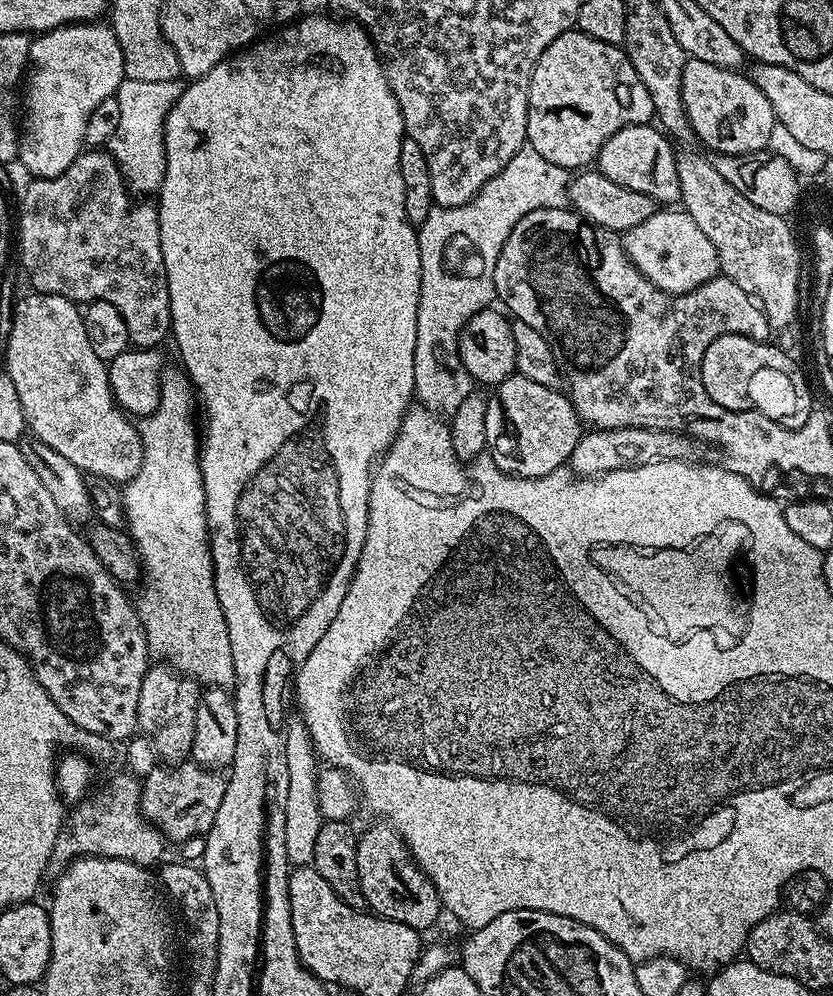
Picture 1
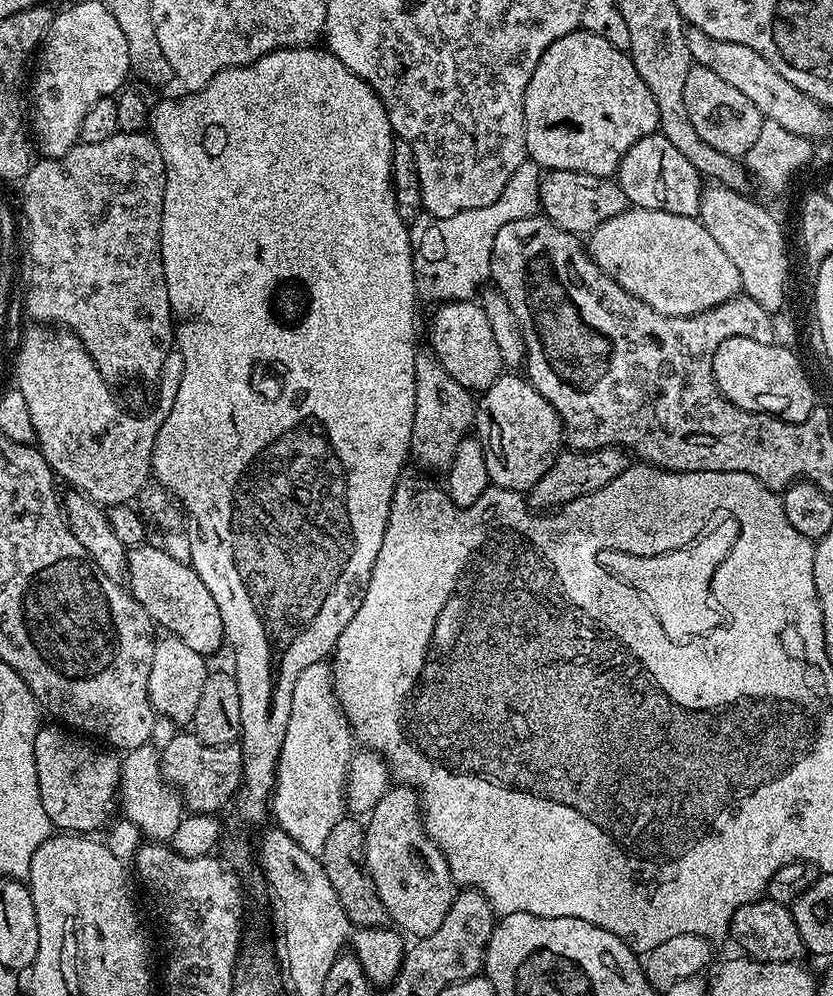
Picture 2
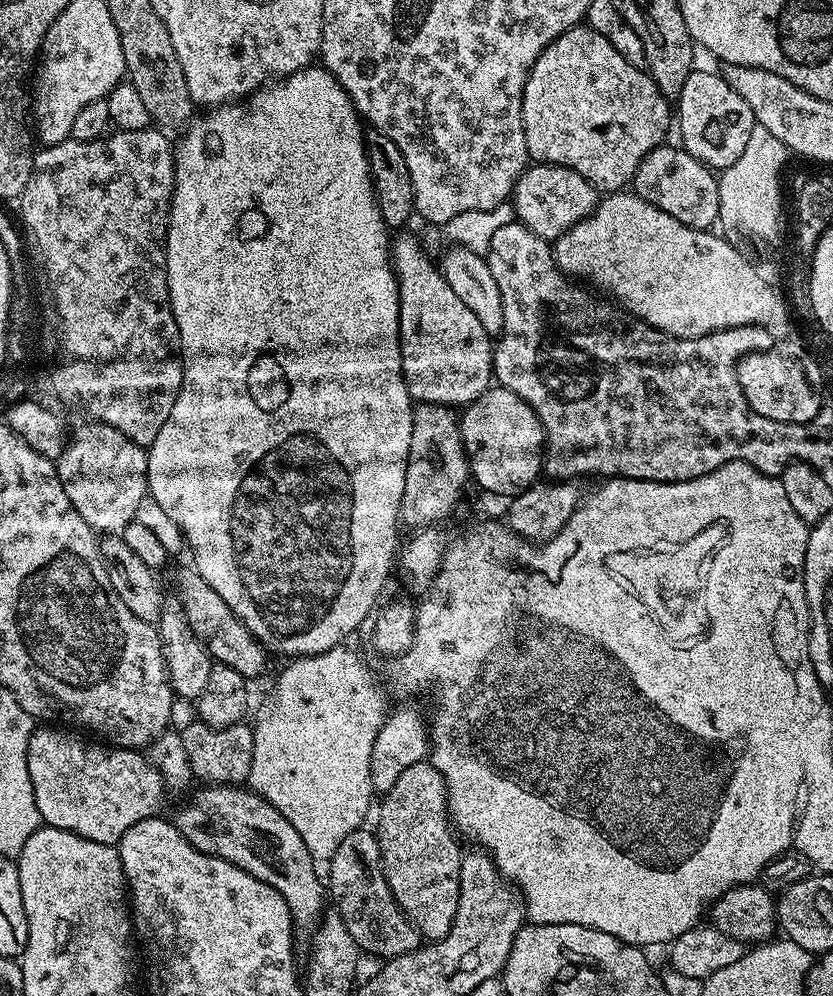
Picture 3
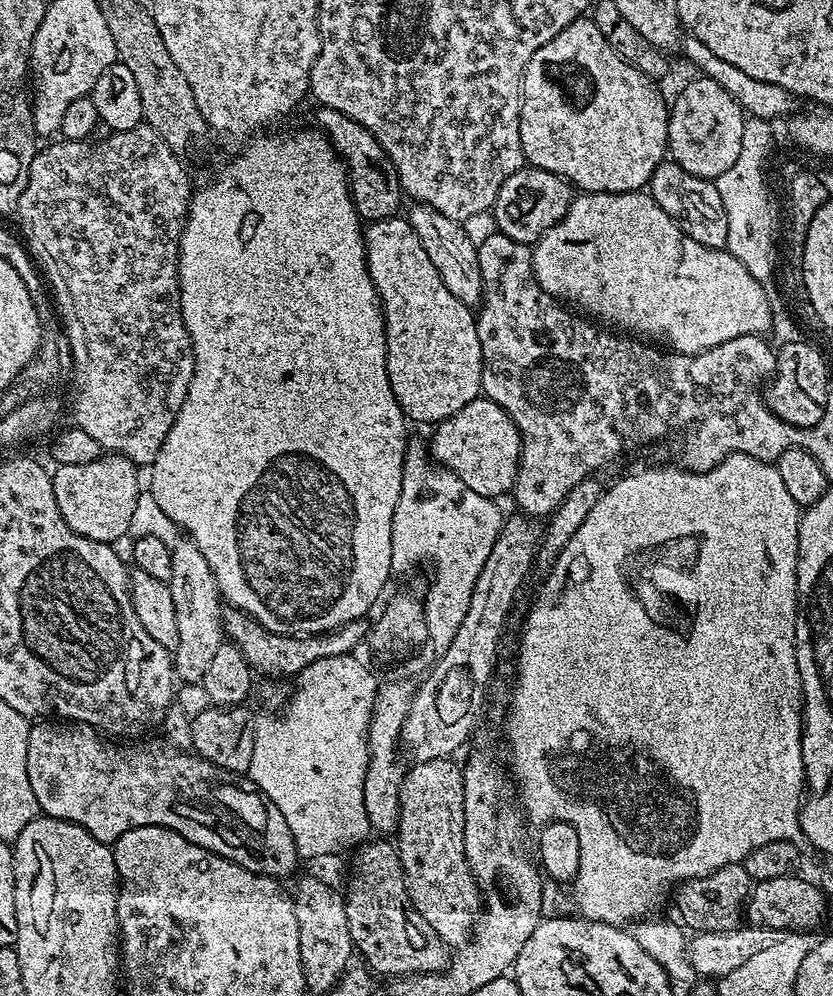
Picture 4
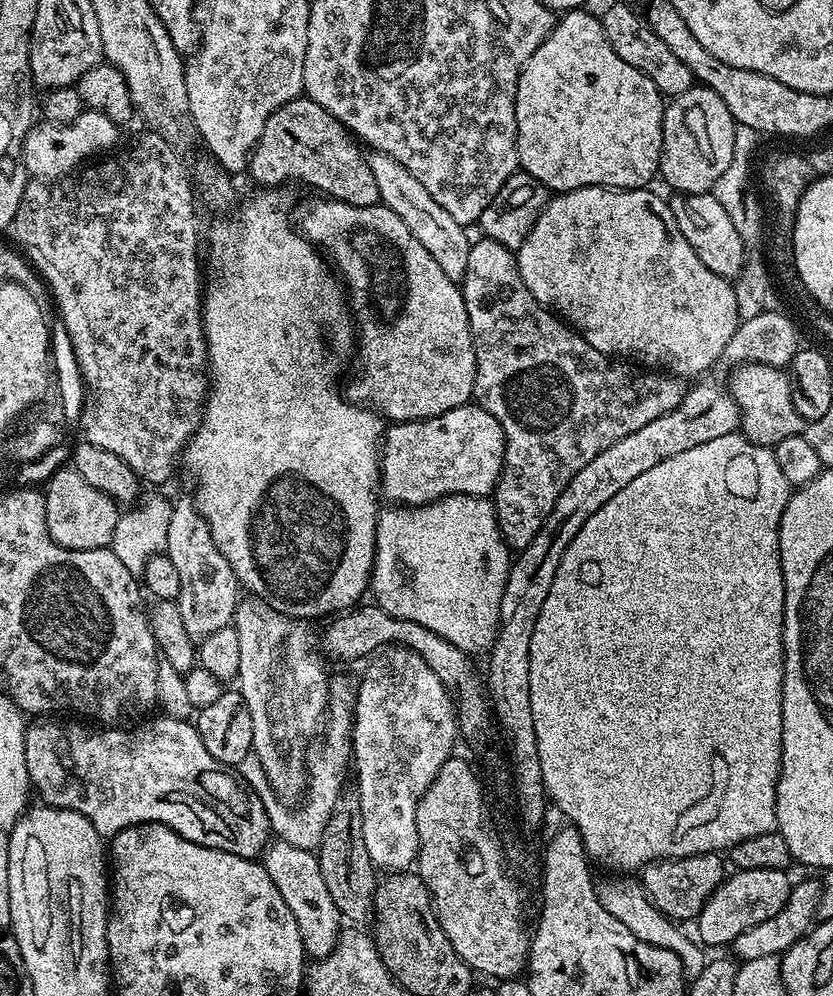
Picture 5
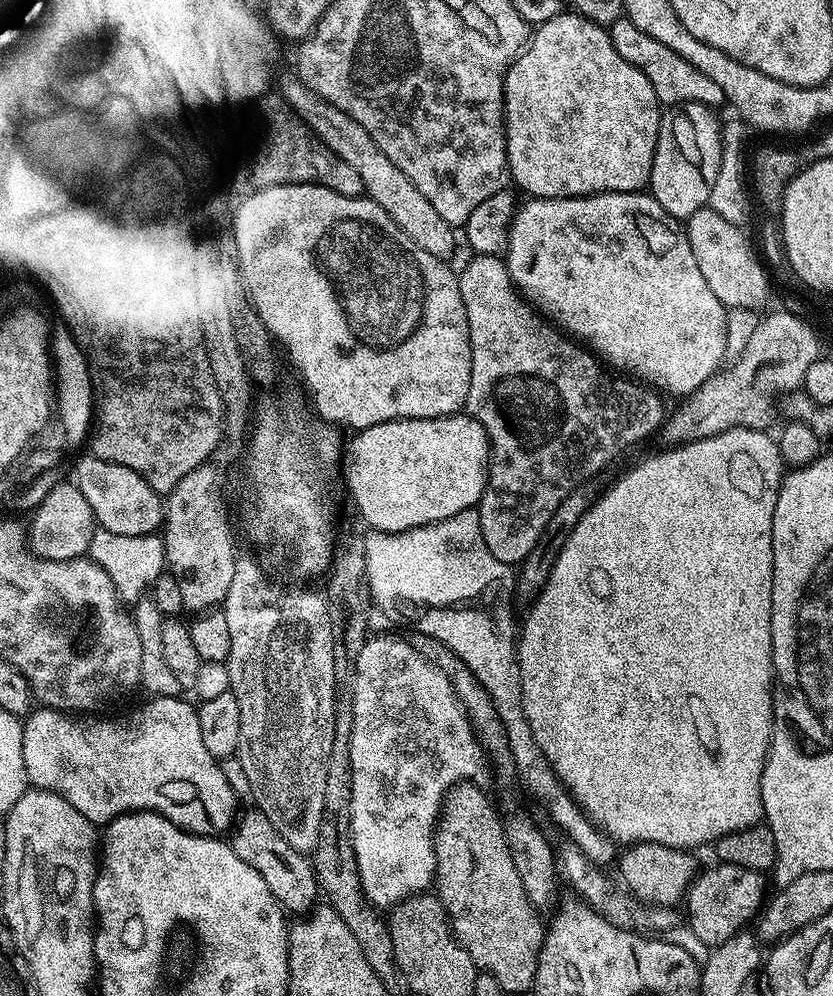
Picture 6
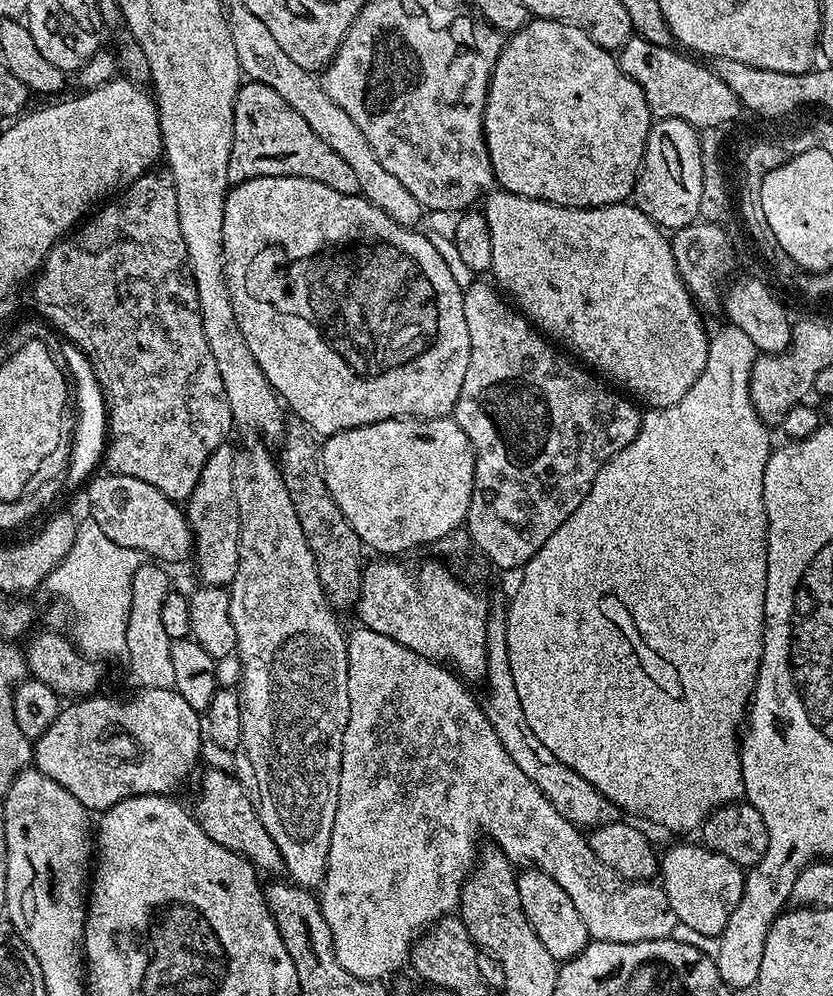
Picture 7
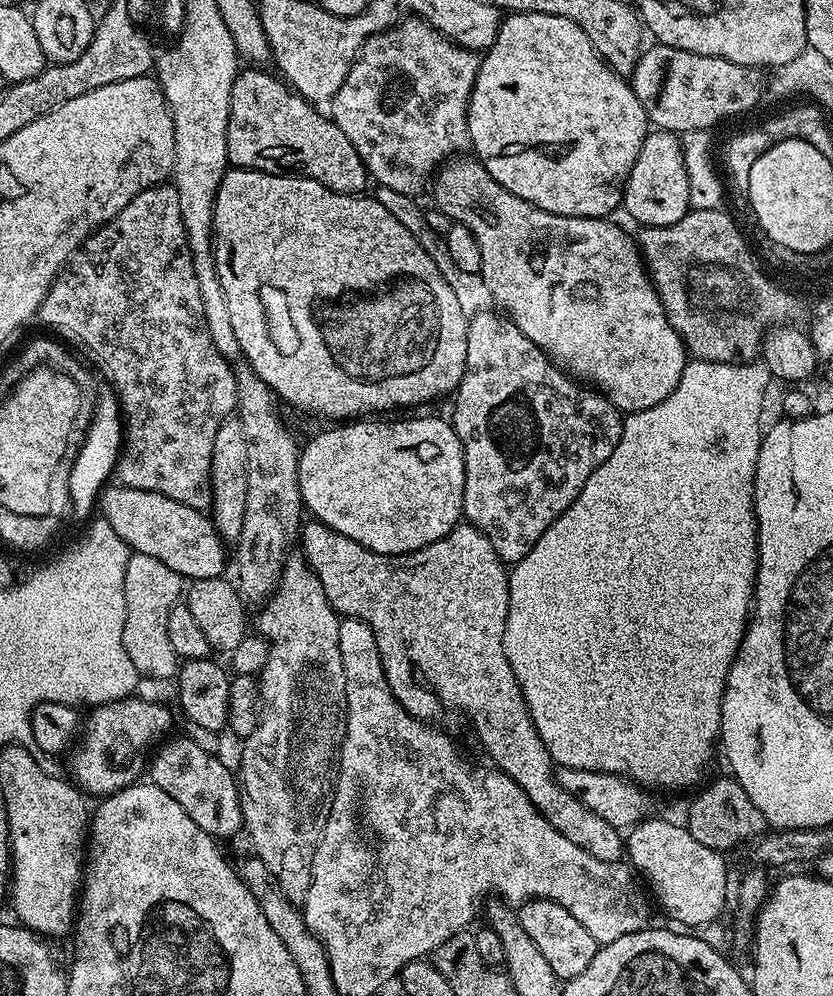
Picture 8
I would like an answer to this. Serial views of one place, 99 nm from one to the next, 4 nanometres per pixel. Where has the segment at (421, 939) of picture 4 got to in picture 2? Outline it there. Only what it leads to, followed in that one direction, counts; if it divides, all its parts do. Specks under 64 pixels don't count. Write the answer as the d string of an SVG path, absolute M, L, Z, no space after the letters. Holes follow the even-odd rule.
M342 819L334 830L330 830L318 859L326 870L326 878L330 878L330 886L334 886L334 894L338 894L338 902L342 902L342 910L346 910L346 918L350 918L350 922L358 928L378 928L385 923L386 913L382 898L378 898L378 890L374 890L374 882L364 867L365 825L356 820L359 819Z

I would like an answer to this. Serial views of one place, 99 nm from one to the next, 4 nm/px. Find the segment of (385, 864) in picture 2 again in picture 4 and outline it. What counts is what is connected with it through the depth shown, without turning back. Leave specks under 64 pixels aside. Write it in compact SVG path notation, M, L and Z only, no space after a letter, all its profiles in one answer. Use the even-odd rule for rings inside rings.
M455 759L422 760L413 763L404 773L400 787L400 813L396 819L394 843L400 853L404 881L412 899L412 905L434 926L438 938L449 949L461 948L472 938L476 921L482 911L482 893L476 885L474 874L466 862L464 849L464 774Z

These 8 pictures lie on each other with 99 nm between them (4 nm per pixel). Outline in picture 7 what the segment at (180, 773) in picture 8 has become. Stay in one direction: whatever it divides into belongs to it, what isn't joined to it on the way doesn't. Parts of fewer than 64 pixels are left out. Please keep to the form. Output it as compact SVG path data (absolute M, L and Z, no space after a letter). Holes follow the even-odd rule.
M208 768L205 776L200 780L200 789L196 792L196 808L194 815L196 820L218 842L218 846L229 848L239 856L249 860L252 867L264 872L284 872L284 859L274 846L274 838L266 834L266 826L262 826L262 818L256 812L253 797L235 780L236 776L231 772Z

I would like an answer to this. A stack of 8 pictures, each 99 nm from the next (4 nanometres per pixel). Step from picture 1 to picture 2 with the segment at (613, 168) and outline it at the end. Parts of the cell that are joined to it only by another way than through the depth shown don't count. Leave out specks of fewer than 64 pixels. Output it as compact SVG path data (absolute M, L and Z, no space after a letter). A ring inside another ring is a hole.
M659 134L642 138L626 150L615 179L631 207L662 210L679 216L696 216L705 190L699 170L671 144L670 138Z

